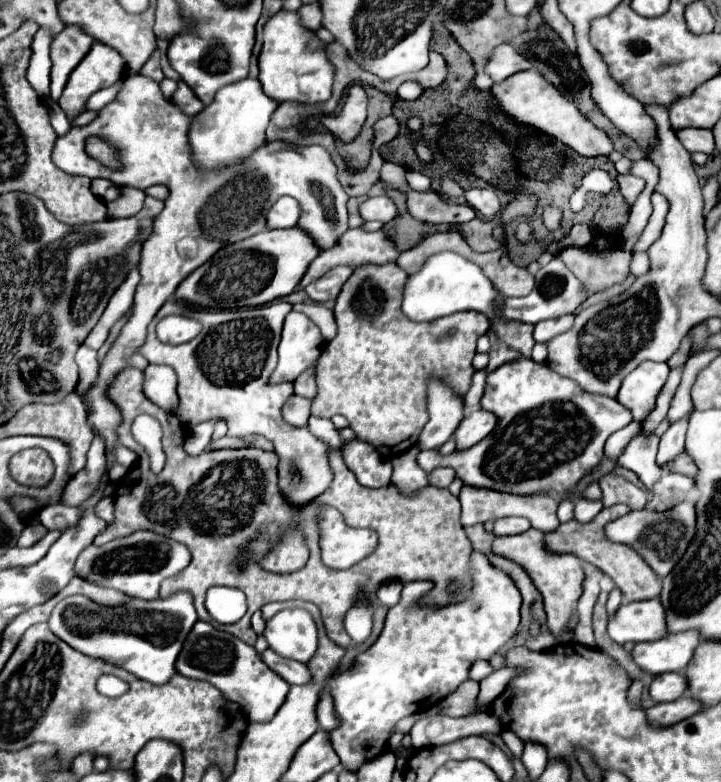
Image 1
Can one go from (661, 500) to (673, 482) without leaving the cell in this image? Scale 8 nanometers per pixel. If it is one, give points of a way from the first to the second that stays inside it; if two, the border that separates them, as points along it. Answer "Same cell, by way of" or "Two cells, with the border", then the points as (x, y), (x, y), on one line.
Same cell, by way of (663, 488)

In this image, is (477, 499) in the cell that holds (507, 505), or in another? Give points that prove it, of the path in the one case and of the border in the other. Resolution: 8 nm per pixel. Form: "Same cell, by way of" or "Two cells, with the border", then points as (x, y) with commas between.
Same cell, by way of (493, 503)

